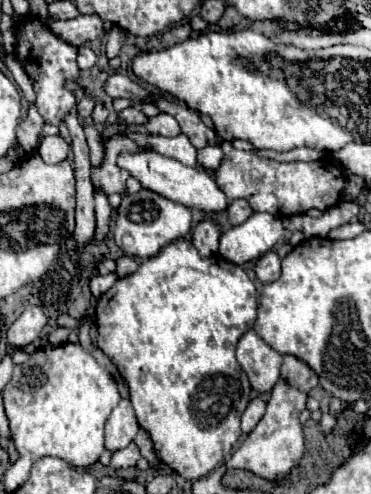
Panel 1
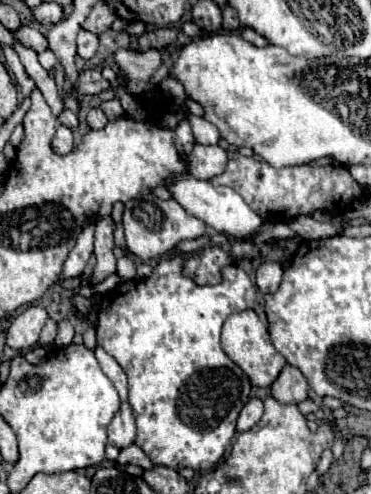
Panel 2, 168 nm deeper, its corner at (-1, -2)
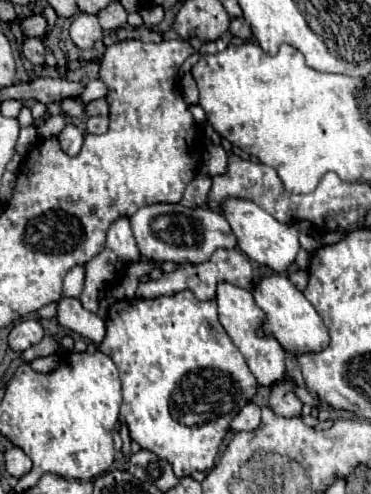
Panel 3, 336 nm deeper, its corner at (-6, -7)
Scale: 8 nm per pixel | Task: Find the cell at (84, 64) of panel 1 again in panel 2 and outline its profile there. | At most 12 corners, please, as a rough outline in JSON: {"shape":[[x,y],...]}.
{"shape":[[81,28],[77,54],[93,58],[99,46],[97,34]]}

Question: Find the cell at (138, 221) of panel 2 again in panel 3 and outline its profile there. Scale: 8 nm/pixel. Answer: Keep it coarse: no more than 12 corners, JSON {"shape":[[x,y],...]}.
{"shape":[[146,205],[130,217],[140,253],[196,265],[236,247],[208,207]]}

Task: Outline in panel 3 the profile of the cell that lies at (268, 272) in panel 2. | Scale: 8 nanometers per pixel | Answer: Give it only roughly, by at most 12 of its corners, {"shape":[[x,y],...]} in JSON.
{"shape":[[286,275],[254,287],[272,333],[296,355],[330,337],[310,301]]}

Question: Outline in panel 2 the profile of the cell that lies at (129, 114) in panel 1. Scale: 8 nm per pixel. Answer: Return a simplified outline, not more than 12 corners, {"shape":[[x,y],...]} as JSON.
{"shape":[[105,100],[99,106],[109,120],[123,116],[119,100]]}

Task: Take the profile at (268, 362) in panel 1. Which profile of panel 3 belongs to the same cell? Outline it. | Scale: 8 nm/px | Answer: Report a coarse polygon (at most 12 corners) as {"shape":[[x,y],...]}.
{"shape":[[220,283],[220,323],[252,375],[270,387],[286,375],[284,349],[260,335],[248,289]]}

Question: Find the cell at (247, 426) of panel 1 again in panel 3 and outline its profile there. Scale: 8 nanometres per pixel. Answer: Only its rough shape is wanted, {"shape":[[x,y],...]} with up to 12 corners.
{"shape":[[242,407],[232,421],[232,431],[254,431],[262,421],[260,407]]}

